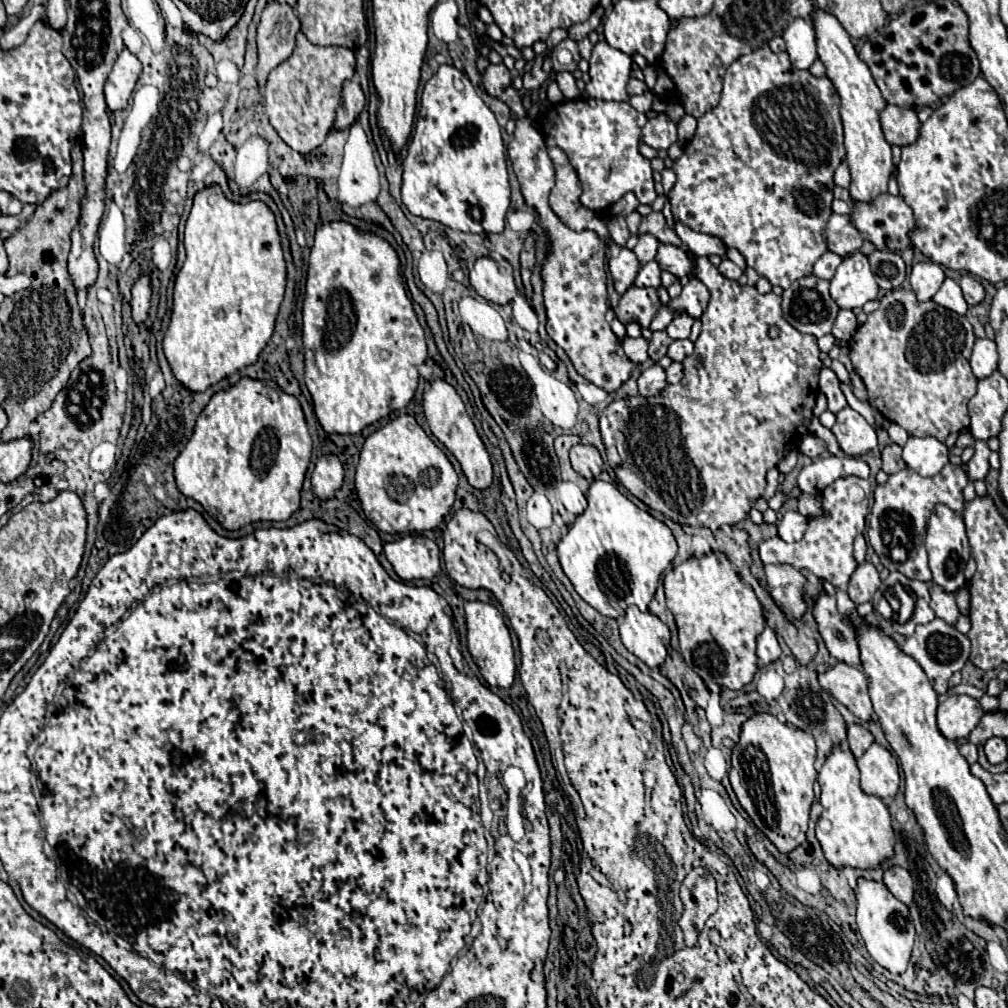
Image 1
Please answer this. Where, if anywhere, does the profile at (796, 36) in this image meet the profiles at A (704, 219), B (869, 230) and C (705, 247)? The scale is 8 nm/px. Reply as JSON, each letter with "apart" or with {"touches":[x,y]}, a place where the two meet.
{"A":{"touches":[793,64]},"B":"apart","C":"apart"}

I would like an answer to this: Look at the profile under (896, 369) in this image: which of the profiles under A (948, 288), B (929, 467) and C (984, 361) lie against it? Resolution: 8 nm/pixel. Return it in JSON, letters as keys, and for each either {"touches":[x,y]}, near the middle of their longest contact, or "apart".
{"A":{"touches":[946,308]},"B":{"touches":[926,436]},"C":{"touches":[968,360]}}

